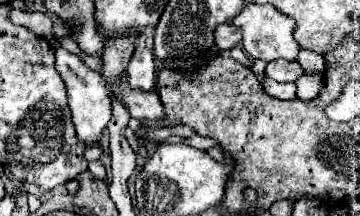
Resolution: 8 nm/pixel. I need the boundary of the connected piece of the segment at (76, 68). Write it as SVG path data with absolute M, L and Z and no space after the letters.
M53 43L53 53L55 53L55 61L57 61L55 69L63 77L65 85L67 85L69 107L71 107L77 139L81 139L81 143L85 147L93 147L95 143L101 143L101 135L103 135L103 131L105 131L105 127L107 127L107 123L111 119L111 99L107 97L105 79L103 79L101 73L91 71L77 55L69 53L59 43Z

